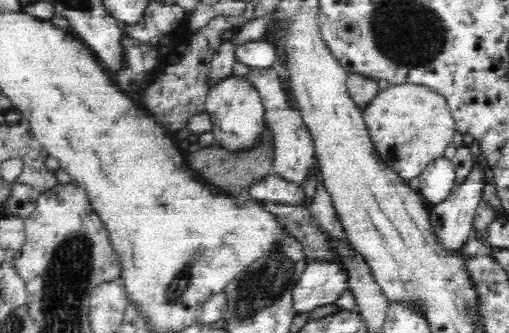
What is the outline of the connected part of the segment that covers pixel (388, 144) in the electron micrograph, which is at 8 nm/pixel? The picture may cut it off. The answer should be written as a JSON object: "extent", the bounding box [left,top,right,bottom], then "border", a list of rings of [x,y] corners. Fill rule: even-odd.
{"extent":[362,85,456,183],"border":[[[390,85],[367,102],[362,117],[379,158],[405,183],[419,176],[431,160],[450,152],[448,144],[456,132],[445,99],[421,85]]]}

